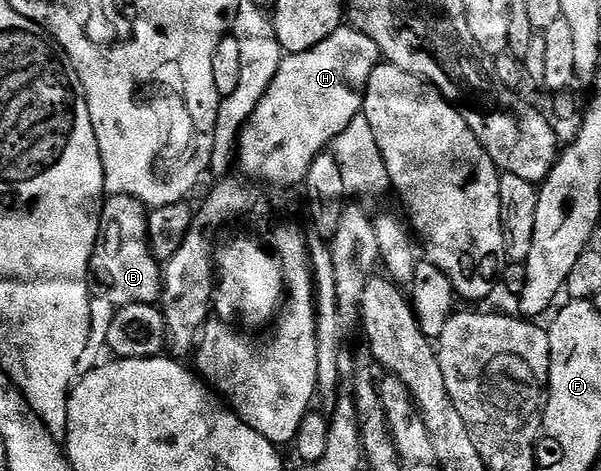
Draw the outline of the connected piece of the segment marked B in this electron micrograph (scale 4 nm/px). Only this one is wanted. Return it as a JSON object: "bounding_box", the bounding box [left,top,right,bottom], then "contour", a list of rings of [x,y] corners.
{"bounding_box":[91,196,162,306],"contour":[[[108,196],[100,211],[100,233],[96,239],[96,250],[92,253],[91,279],[99,291],[110,302],[118,306],[125,304],[156,304],[162,287],[162,264],[154,258],[148,245],[148,212],[142,202],[132,196]]]}

